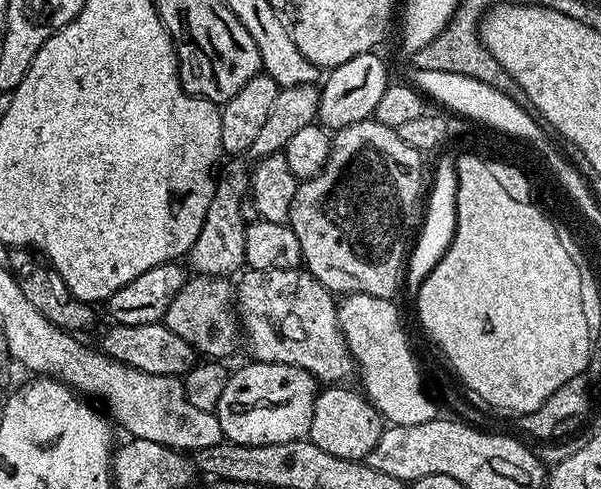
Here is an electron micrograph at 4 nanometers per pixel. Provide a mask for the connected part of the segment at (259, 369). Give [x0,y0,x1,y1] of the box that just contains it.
[215,362,318,444]

